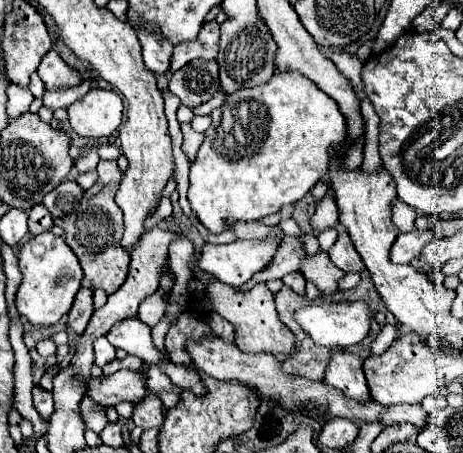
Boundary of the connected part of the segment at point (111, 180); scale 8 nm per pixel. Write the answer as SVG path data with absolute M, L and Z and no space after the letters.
M101 160L97 164L97 172L99 172L97 184L83 194L77 210L73 214L55 218L55 226L61 226L65 230L65 240L81 262L85 274L83 286L91 290L101 288L107 294L113 294L125 282L129 268L129 252L121 246L123 214L121 208L115 204L115 192L121 182L121 170L117 162Z

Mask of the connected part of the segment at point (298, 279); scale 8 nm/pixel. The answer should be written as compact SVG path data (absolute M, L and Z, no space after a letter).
M291 272L291 274L287 274L287 276L283 278L283 282L285 282L287 286L291 286L297 294L303 294L303 292L305 292L305 278L303 278L301 272Z

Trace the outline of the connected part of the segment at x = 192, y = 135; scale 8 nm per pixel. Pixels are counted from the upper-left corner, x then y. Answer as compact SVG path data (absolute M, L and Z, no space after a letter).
M181 124L181 130L183 130L183 152L185 152L185 156L189 158L189 162L193 162L195 160L195 154L197 154L197 150L199 150L199 146L201 146L201 142L205 140L205 136L201 134L201 132L195 132L193 128L191 128L191 124Z

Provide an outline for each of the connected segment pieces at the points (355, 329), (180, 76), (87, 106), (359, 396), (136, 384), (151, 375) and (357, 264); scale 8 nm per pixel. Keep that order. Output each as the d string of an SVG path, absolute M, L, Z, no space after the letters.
M321 302L321 304L299 308L295 312L295 320L313 338L313 342L327 348L333 348L333 346L347 348L361 342L369 334L371 316L373 312L367 302Z
M193 60L185 68L171 74L169 90L181 100L181 104L195 108L209 98L213 98L215 90L219 90L219 72L217 62L211 60Z
M93 88L67 108L71 128L83 138L111 136L123 120L121 96L113 90Z
M351 352L333 354L325 370L325 382L339 388L351 400L371 402L367 378L363 372L363 360Z
M119 370L111 376L89 376L85 380L85 394L99 406L117 406L123 400L141 402L147 394L145 382L139 372Z
M157 366L147 368L147 384L153 394L173 388L173 384L169 384L169 378L165 378L165 374L161 374L161 370L157 370Z
M341 230L337 242L331 246L329 258L337 268L341 268L345 272L361 272L365 268L359 252L355 250L355 246L345 230Z

